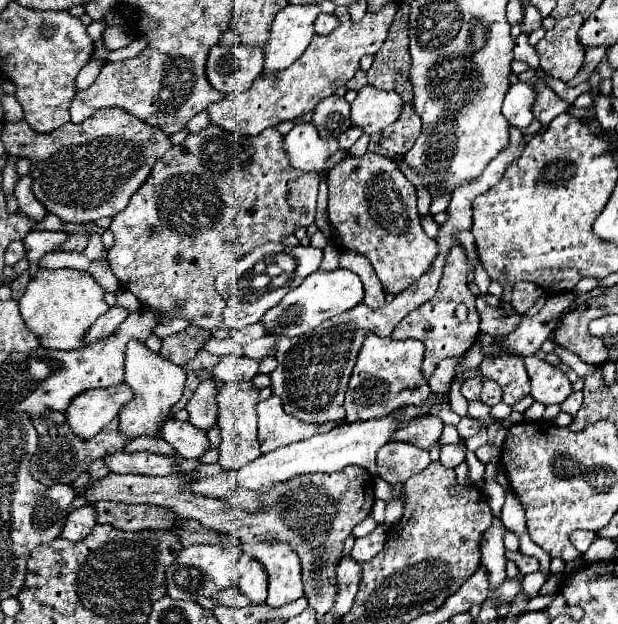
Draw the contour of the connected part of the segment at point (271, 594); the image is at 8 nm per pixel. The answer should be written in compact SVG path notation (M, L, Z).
M240 544L244 552L250 552L268 572L268 598L270 608L280 608L302 596L300 560L288 544Z

